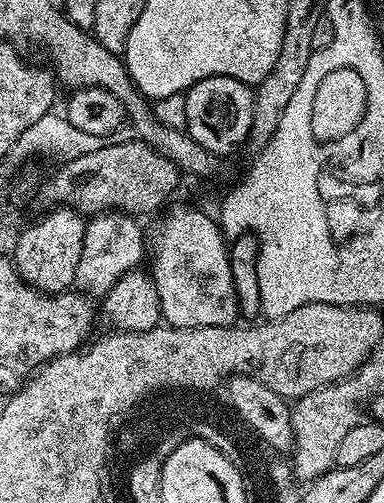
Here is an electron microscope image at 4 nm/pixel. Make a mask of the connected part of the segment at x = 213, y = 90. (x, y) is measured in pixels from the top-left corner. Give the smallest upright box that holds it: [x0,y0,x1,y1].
[184,76,253,154]

